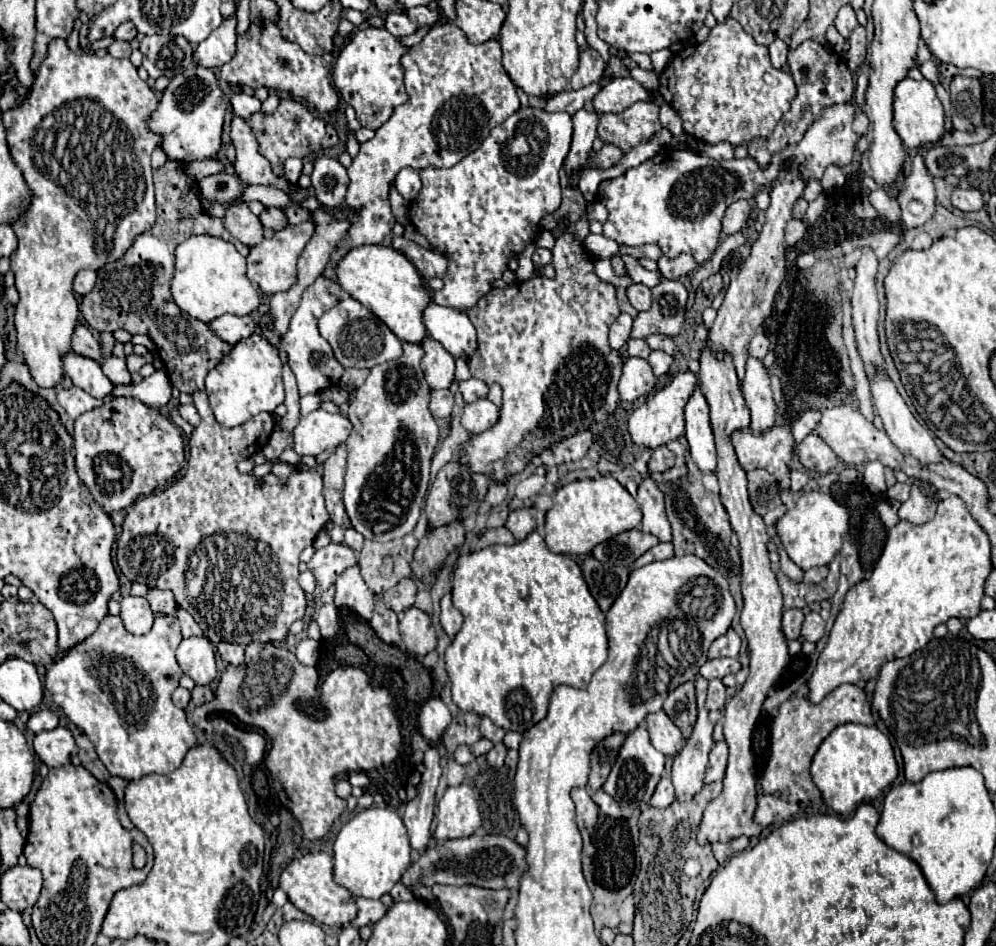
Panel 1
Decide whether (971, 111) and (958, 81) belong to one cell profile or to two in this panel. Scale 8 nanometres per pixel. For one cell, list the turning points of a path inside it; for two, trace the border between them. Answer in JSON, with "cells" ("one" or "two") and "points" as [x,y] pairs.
{"cells":"one","points":[[959,96]]}

